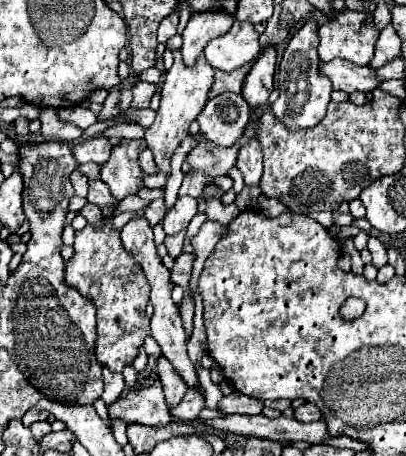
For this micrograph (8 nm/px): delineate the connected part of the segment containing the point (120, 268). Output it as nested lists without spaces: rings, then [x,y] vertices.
[[[101,209],[101,227],[85,225],[85,229],[75,233],[75,253],[65,263],[65,281],[97,307],[97,361],[109,371],[121,373],[123,367],[131,365],[139,355],[145,337],[151,335],[149,319],[145,315],[151,287],[139,269],[139,263],[133,261],[133,257],[123,249],[119,231],[115,231],[111,223],[113,211],[115,209]]]

